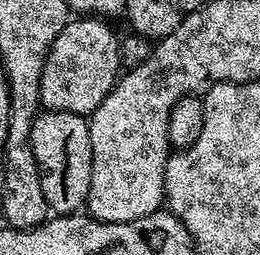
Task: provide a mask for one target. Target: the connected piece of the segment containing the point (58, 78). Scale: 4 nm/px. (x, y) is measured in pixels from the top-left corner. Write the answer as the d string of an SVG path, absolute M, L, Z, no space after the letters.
M74 16L67 21L65 28L60 32L60 36L56 36L56 40L48 52L44 72L40 76L39 103L46 110L59 110L89 116L110 95L111 88L120 77L118 60L120 38L119 35L114 35L114 30L110 26L113 25L109 21L97 16Z

